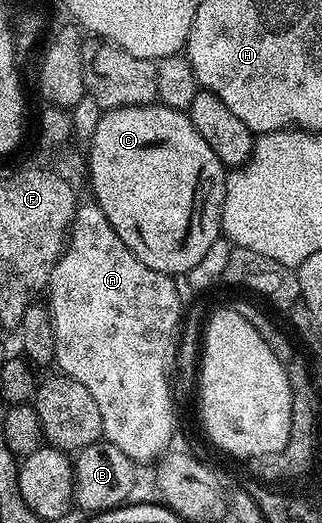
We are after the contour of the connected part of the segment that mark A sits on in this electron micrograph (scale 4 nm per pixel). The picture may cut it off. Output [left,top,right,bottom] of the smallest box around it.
[49,199,184,463]

